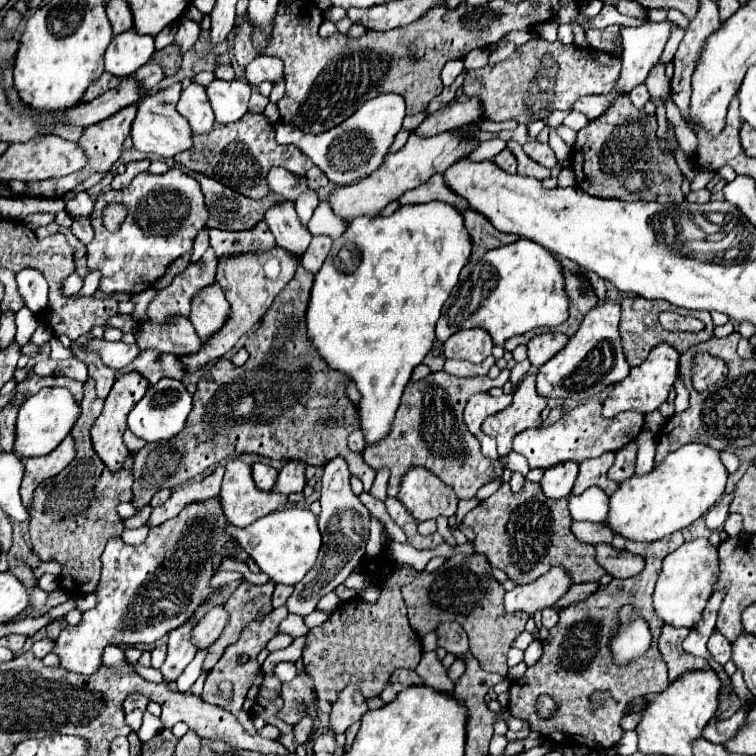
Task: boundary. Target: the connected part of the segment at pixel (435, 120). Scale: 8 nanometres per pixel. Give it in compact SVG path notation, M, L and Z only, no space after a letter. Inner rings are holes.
M460 96L454 98L448 106L444 106L442 110L428 114L426 120L420 124L418 130L414 130L416 134L440 134L446 132L450 128L462 128L466 124L474 124L478 118L482 116L482 104L478 98L468 98L468 96Z

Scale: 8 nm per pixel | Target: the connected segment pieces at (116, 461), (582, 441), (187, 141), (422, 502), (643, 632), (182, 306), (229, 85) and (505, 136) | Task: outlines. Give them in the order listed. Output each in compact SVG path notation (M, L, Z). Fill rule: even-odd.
M124 374L124 376L120 376L114 382L108 398L104 400L102 414L98 416L98 420L92 426L92 432L90 432L92 448L94 448L94 452L98 454L98 458L104 462L104 466L110 472L118 472L118 470L124 468L124 462L128 458L128 450L126 450L126 446L122 442L122 434L128 428L126 426L126 416L136 406L136 402L140 402L140 398L146 394L146 390L148 390L148 382L144 378L138 378L138 374Z
M588 400L578 408L566 412L558 422L554 422L548 428L542 426L520 432L514 438L514 452L524 454L530 462L530 468L546 470L548 466L568 460L580 464L582 460L598 458L604 452L618 452L628 442L636 440L642 426L644 426L644 416L634 412L622 412L608 422L608 418L602 418L602 404L598 400Z
M174 84L166 90L160 90L154 96L146 96L146 94L142 96L142 100L138 102L136 120L132 124L132 140L134 140L136 150L156 154L160 158L174 158L178 152L192 148L192 134L194 132L190 128L190 124L176 110L180 90L182 90L182 84Z
M414 468L410 470L410 474L406 474L398 500L402 500L402 504L408 508L416 522L438 516L450 518L456 514L458 506L458 496L454 494L454 490L438 482L434 474L422 468Z
M624 606L620 610L622 624L610 640L610 650L618 664L626 664L632 658L642 656L648 650L650 640L652 640L650 628L646 626L646 622L642 622L642 618L632 620L632 614L634 610L630 606Z
M206 250L206 254L196 262L190 264L184 272L180 272L170 286L160 290L156 298L148 304L148 318L152 322L170 322L172 316L188 316L190 314L190 298L194 292L204 288L206 284L214 282L216 274L216 258L214 250Z
M212 80L206 86L206 94L216 114L216 122L236 122L238 118L242 118L242 114L248 112L250 84L242 80Z
M519 124L514 130L502 130L499 133L495 133L495 137L499 137L506 142L512 139L517 141L520 145L524 145L528 141L527 126Z

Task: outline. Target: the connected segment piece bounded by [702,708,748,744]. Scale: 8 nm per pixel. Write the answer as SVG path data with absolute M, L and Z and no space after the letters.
M740 708L736 714L732 714L726 720L710 720L702 730L702 738L706 738L708 742L714 742L714 744L728 742L738 732L738 726L742 726L742 722L746 720L746 714L748 714L748 710Z

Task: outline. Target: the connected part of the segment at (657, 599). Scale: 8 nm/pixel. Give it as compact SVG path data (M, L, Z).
M706 538L684 542L682 548L672 552L664 560L654 592L654 610L666 624L692 628L702 618L702 610L706 608L716 582L718 582L718 550Z

